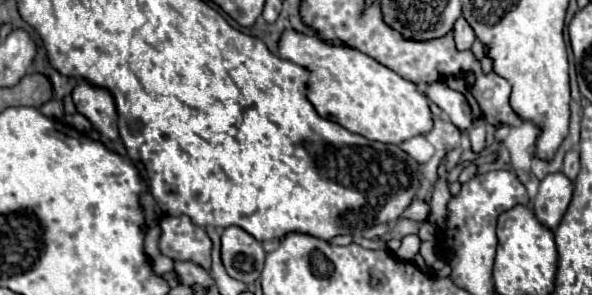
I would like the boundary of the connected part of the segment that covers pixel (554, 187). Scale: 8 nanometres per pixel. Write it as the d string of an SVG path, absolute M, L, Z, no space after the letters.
M554 172L548 174L538 188L538 196L532 202L532 208L536 212L536 218L548 226L548 228L556 228L558 222L562 220L570 198L572 198L572 190L574 184L570 178L566 178L562 172Z

